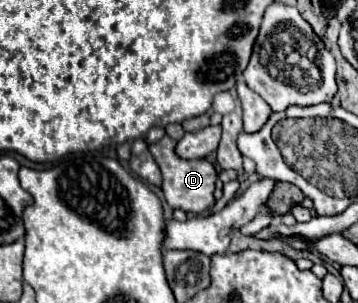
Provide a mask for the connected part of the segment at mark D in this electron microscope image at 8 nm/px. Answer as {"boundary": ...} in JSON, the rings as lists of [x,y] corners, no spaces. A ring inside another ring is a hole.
{"boundary":[[[163,136],[157,144],[151,144],[149,150],[155,158],[155,162],[161,168],[163,174],[163,194],[165,200],[171,208],[181,208],[183,212],[191,212],[191,214],[203,214],[205,210],[209,210],[215,204],[213,192],[215,192],[215,180],[217,180],[217,172],[213,168],[211,162],[207,160],[183,160],[175,154],[175,140],[169,136]]]}

